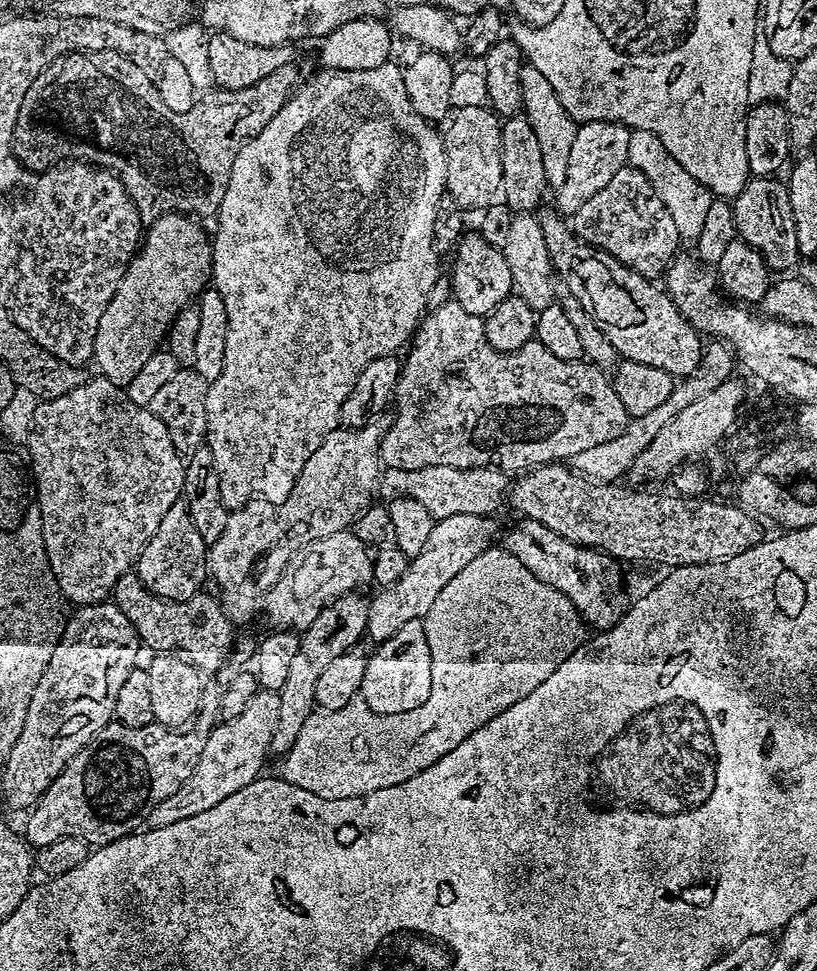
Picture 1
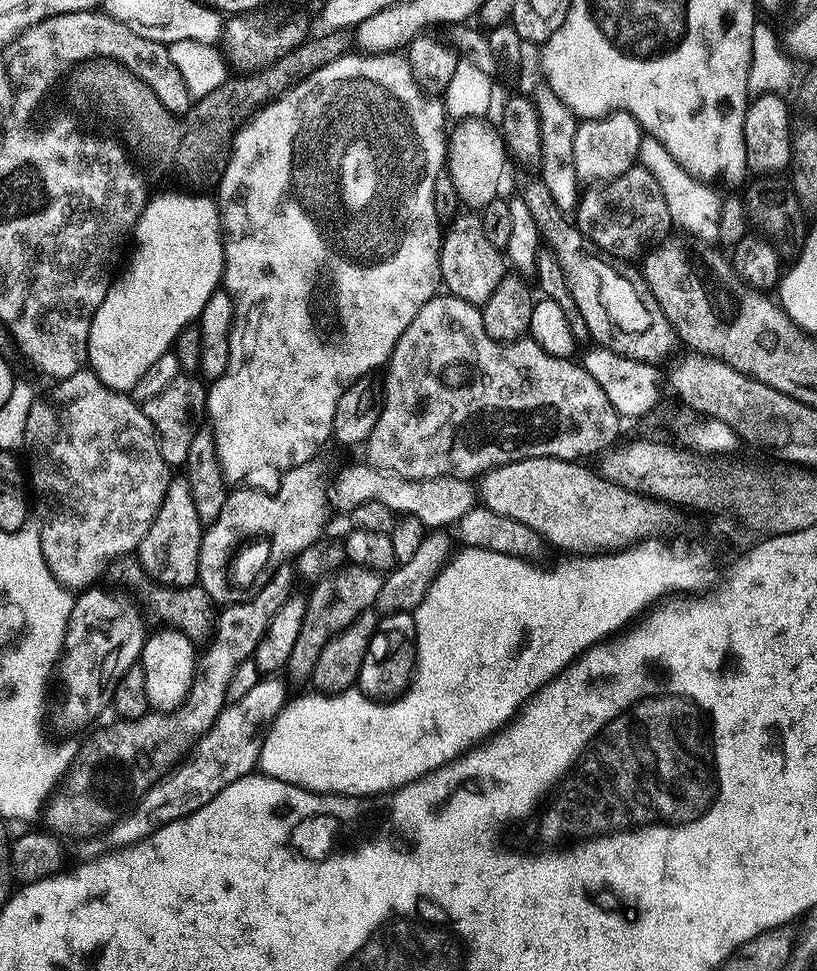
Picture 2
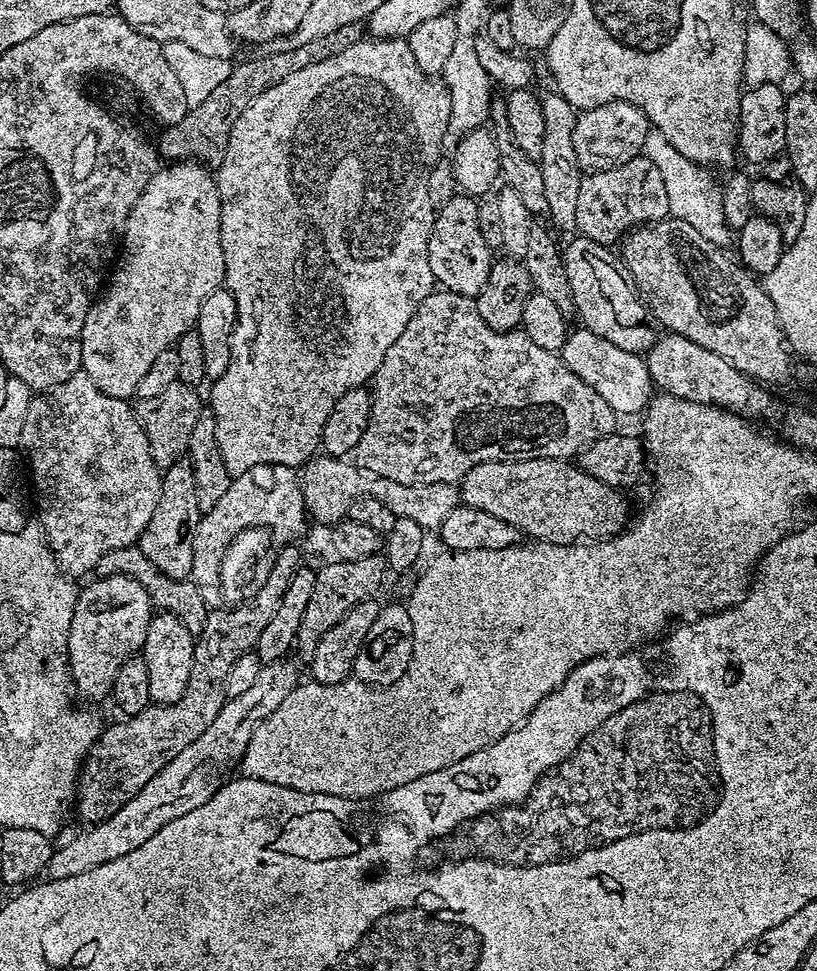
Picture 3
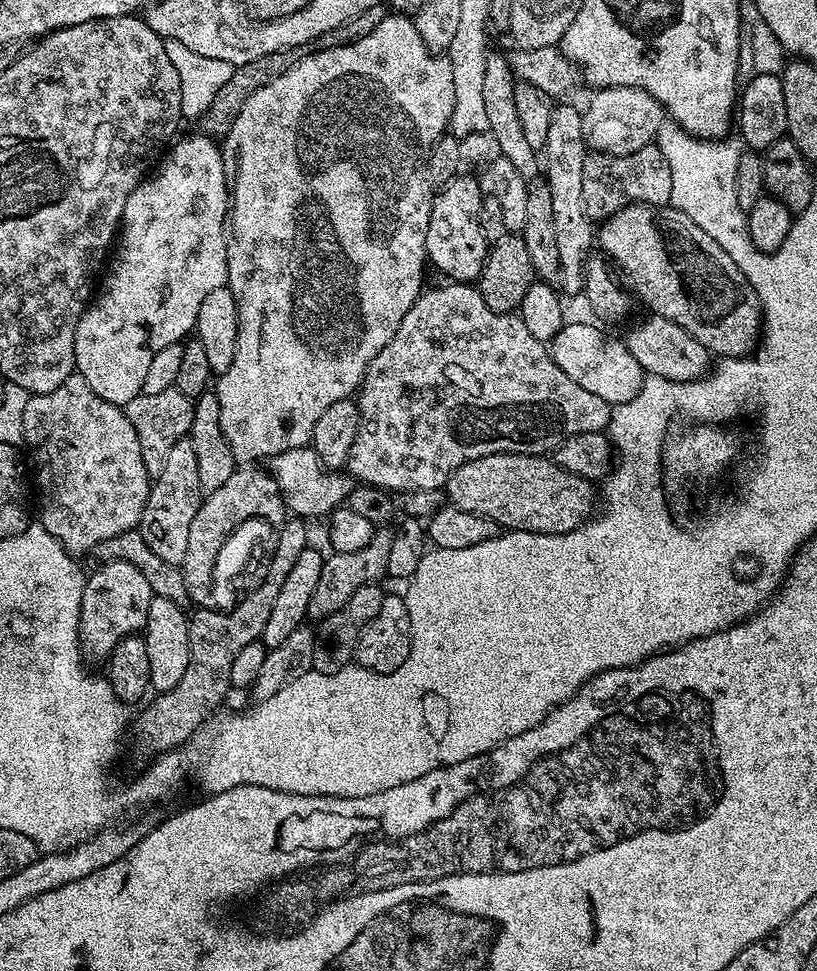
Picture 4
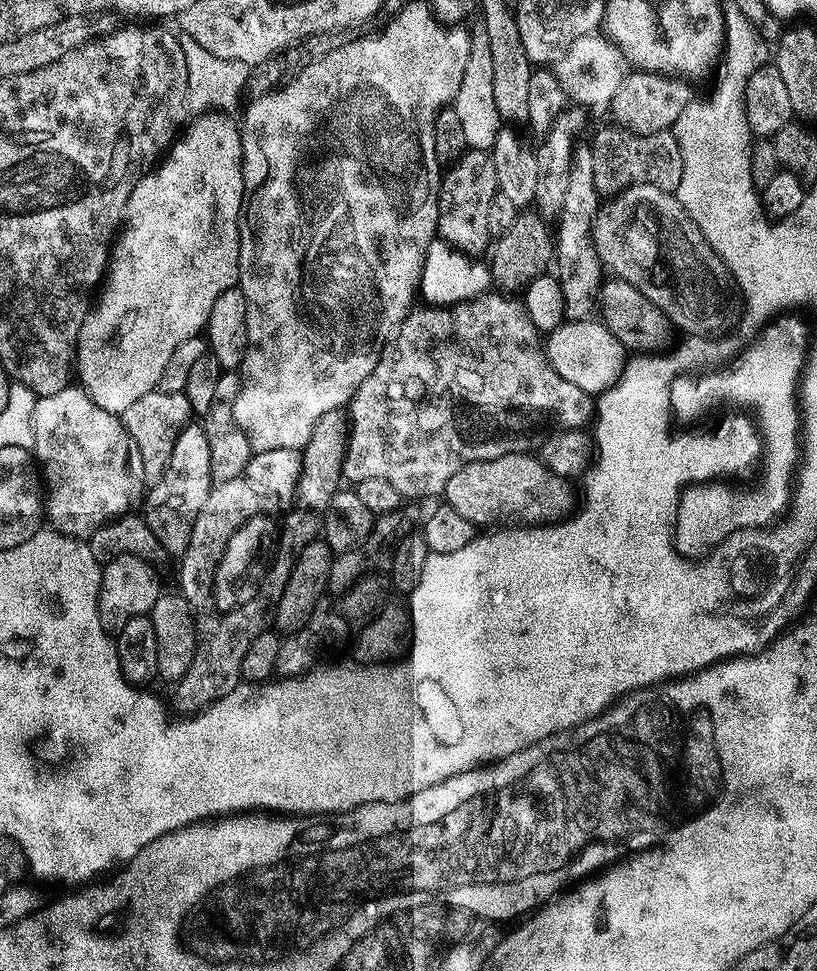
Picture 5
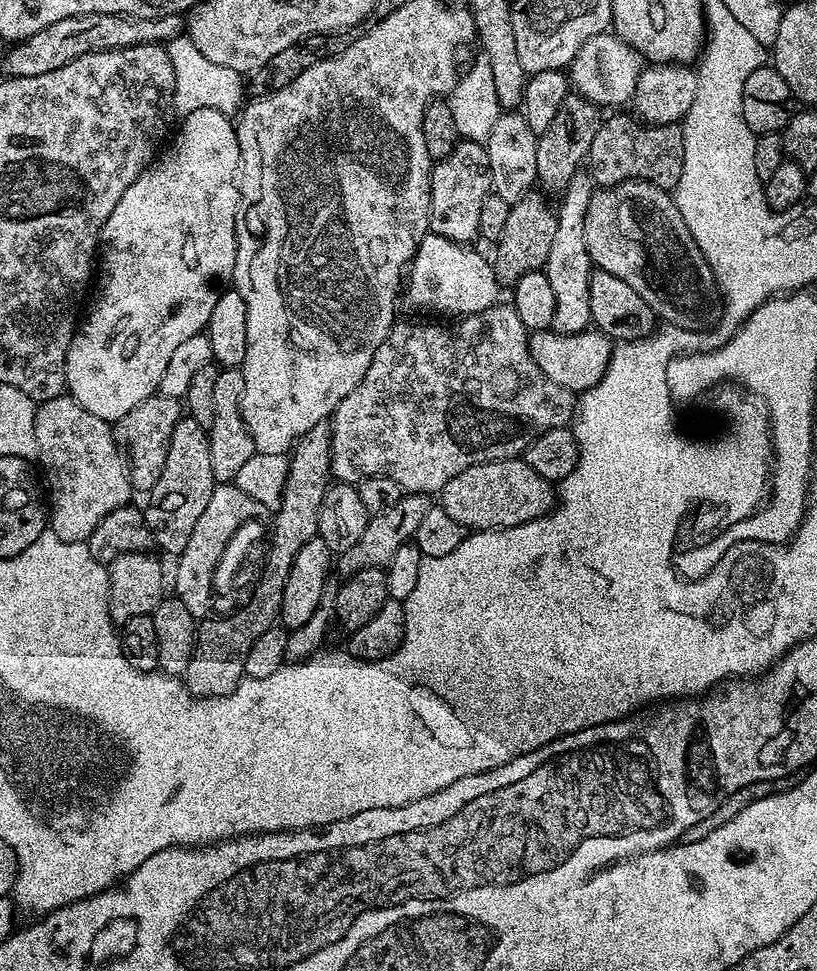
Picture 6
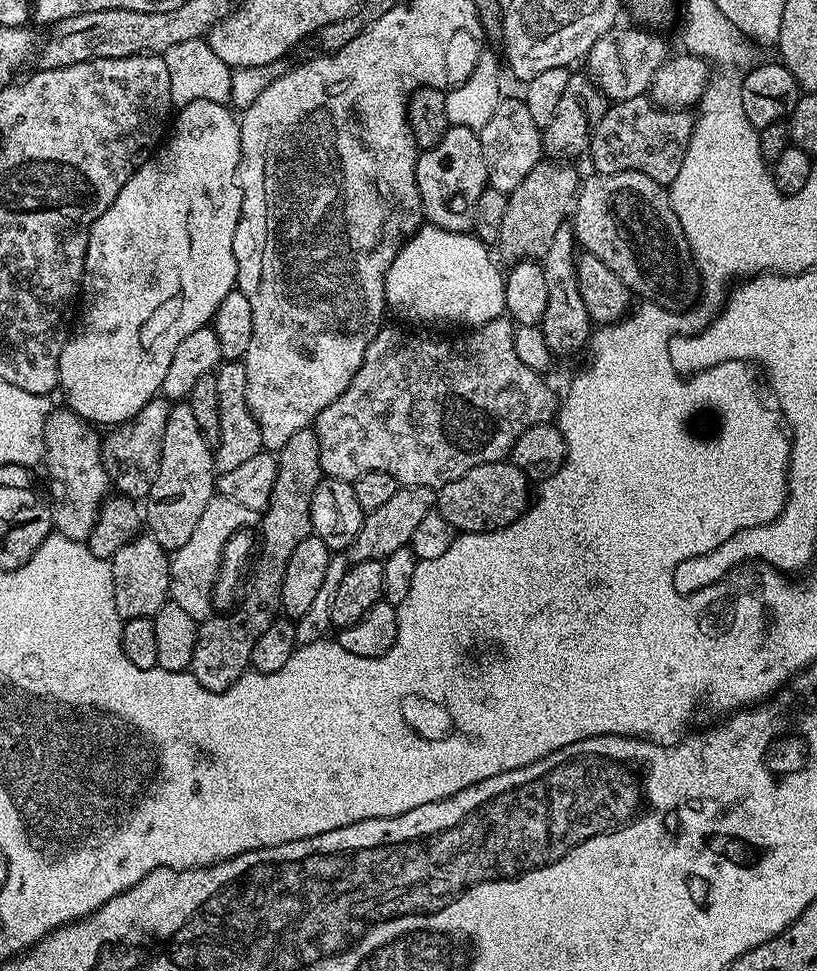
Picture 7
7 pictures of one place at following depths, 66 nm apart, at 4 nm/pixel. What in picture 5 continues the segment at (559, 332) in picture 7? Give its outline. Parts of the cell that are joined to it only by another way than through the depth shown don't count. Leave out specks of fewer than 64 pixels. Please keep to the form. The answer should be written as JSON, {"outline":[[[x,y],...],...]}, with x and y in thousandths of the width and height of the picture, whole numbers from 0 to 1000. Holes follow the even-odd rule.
{"outline":[[[706,147],[700,158],[699,173],[695,179],[696,192],[693,206],[683,219],[685,236],[678,239],[678,283],[685,289],[690,304],[690,316],[696,322],[715,323],[720,312],[726,312],[737,291],[737,273],[725,248],[725,230],[737,209],[729,200],[725,179],[725,154],[718,147]]]}

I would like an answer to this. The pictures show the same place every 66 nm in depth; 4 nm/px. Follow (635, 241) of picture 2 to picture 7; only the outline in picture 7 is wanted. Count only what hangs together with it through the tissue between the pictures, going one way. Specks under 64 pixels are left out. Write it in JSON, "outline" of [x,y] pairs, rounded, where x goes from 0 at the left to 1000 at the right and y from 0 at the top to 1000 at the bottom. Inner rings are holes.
{"outline":[[[792,98],[771,101],[766,104],[753,104],[742,113],[737,126],[732,126],[717,161],[718,164],[725,164],[725,169],[729,172],[726,174],[733,179],[785,177],[791,179],[791,183],[800,183],[800,187],[821,192],[825,183],[830,183],[830,175],[835,175],[835,167],[840,163],[848,131],[849,119],[846,114],[807,110]]]}

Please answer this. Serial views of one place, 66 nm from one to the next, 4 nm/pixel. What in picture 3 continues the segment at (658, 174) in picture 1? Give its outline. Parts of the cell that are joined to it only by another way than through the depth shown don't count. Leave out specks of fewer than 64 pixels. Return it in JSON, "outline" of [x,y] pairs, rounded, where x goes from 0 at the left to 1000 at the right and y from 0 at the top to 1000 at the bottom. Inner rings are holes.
{"outline":[[[794,135],[786,158],[792,165],[800,167],[810,175],[810,187],[815,187],[815,204],[820,204],[820,219],[826,226],[845,229],[859,245],[882,253],[890,252],[894,236],[886,223],[886,200],[870,181],[868,174],[848,169],[845,163],[830,159],[825,150],[805,135]]]}

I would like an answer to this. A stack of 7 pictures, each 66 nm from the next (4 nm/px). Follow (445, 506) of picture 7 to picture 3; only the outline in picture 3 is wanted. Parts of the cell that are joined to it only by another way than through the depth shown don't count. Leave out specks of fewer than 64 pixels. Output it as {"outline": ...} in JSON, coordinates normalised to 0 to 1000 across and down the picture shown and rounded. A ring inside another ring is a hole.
{"outline":[[[649,472],[590,476],[590,480],[580,480],[580,484],[568,489],[561,502],[563,514],[572,522],[595,525],[595,529],[605,529],[605,533],[614,533],[614,538],[624,538],[643,553],[663,560],[703,560],[754,554],[771,540],[769,515],[764,512],[767,510],[758,503],[742,501],[742,496],[732,496],[732,492],[693,474]]]}

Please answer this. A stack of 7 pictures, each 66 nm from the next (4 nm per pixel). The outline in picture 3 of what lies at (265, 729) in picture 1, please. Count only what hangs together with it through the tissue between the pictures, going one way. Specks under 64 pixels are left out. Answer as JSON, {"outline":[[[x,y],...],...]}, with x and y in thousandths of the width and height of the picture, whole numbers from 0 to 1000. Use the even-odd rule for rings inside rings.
{"outline":[[[357,678],[322,685],[316,702],[311,702],[306,711],[275,721],[272,731],[267,731],[267,739],[257,744],[257,749],[241,762],[233,764],[233,768],[228,768],[228,772],[223,772],[213,785],[184,801],[184,805],[179,805],[179,809],[174,809],[174,814],[169,814],[169,818],[164,818],[154,830],[135,838],[135,842],[114,848],[114,853],[95,858],[75,873],[72,870],[59,889],[58,905],[86,904],[91,900],[113,896],[115,892],[125,892],[125,888],[149,884],[149,880],[159,880],[159,875],[174,871],[174,867],[193,859],[198,851],[213,847],[213,842],[223,842],[223,838],[233,838],[233,834],[242,834],[242,830],[257,826],[257,822],[262,822],[266,814],[288,796],[284,794],[291,791],[302,778],[308,757],[318,743],[335,735],[335,731],[340,731],[340,727],[345,727],[362,705],[368,703],[366,686]]]}

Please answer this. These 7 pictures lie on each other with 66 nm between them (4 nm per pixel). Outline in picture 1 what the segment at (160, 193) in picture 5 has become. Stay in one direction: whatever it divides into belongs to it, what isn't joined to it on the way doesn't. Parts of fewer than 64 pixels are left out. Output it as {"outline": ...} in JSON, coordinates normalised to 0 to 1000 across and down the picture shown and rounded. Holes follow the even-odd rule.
{"outline":[[[230,220],[195,222],[180,232],[170,256],[153,278],[152,285],[144,292],[138,307],[125,323],[125,332],[120,332],[120,344],[115,348],[115,375],[122,378],[121,386],[129,391],[154,398],[164,385],[174,379],[179,369],[197,357],[207,334],[229,312],[228,307],[250,300],[259,282],[259,252],[257,243],[239,231]]]}

